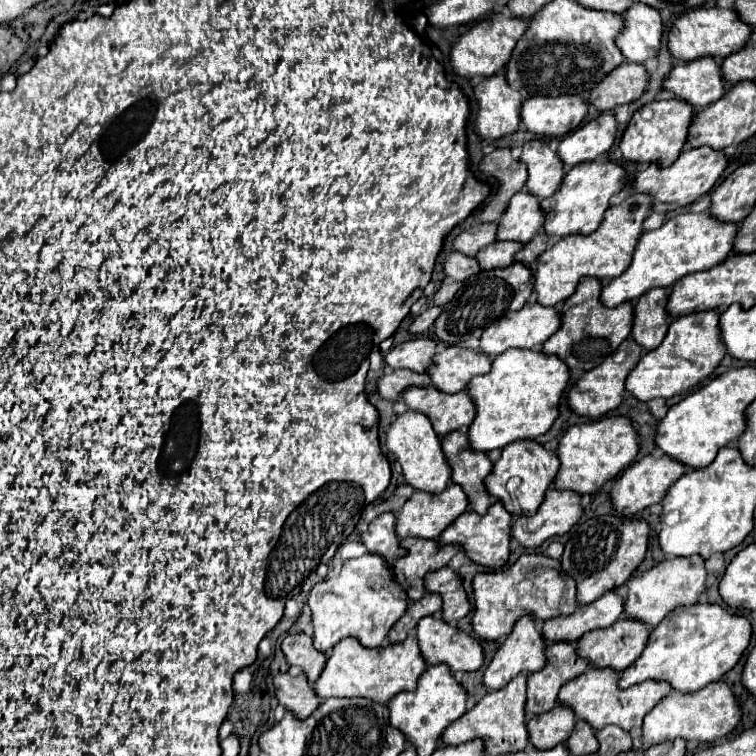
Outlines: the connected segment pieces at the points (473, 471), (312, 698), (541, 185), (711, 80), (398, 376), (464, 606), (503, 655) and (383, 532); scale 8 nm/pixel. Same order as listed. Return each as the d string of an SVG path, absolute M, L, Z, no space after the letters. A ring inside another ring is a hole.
M452 431L442 437L442 449L452 467L452 481L466 491L472 509L480 515L486 515L488 507L492 505L484 485L484 479L492 471L488 453L474 451L464 431Z
M280 673L274 677L274 687L278 703L282 703L288 711L294 711L300 719L310 717L320 707L320 699L304 673L296 677L290 673Z
M534 139L522 147L520 157L528 165L526 189L540 199L554 195L564 181L564 163L558 153L546 141Z
M714 57L678 63L664 81L664 89L686 99L694 107L706 107L728 93L726 79Z
M398 369L398 371L394 371L390 375L382 375L378 379L378 393L384 399L400 401L402 391L410 385L428 387L430 385L430 375L428 373L416 373L416 371L410 371L410 369Z
M442 567L438 571L430 571L424 577L424 583L428 591L440 593L444 599L442 617L446 623L456 623L470 611L470 601L466 595L466 589L462 585L462 579L456 571L450 567Z
M524 615L524 617L518 619L510 637L500 645L494 659L490 661L490 667L484 673L484 685L488 689L502 689L518 673L530 675L530 673L542 669L544 663L546 663L546 639L542 635L542 631L536 627L536 617L534 615Z
M382 513L376 517L368 529L362 533L362 541L370 553L384 555L386 561L394 561L404 555L404 547L400 545L400 537L396 535L396 515Z

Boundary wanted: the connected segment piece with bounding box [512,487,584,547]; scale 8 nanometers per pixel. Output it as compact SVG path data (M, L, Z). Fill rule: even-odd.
M550 487L546 499L534 515L518 515L512 525L512 537L524 547L540 547L554 535L568 533L584 513L576 491L560 491Z

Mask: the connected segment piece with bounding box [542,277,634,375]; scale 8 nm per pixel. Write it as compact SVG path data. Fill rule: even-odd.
M584 277L582 283L578 283L578 291L564 301L562 305L562 327L544 343L542 351L548 355L558 355L574 375L582 375L602 361L606 361L618 345L632 333L634 325L634 305L632 303L620 303L618 307L610 309L600 299L602 283L596 277Z

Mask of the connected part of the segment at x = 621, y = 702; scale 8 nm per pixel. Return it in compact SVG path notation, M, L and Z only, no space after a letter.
M588 667L582 675L578 675L576 679L568 681L562 687L560 701L572 707L576 711L576 717L584 719L594 729L602 729L614 723L624 731L630 731L632 727L642 727L642 719L646 711L650 711L650 707L654 707L660 699L664 699L672 691L672 685L668 681L650 679L628 689L622 689L618 681L620 681L620 673L612 671L610 667Z

